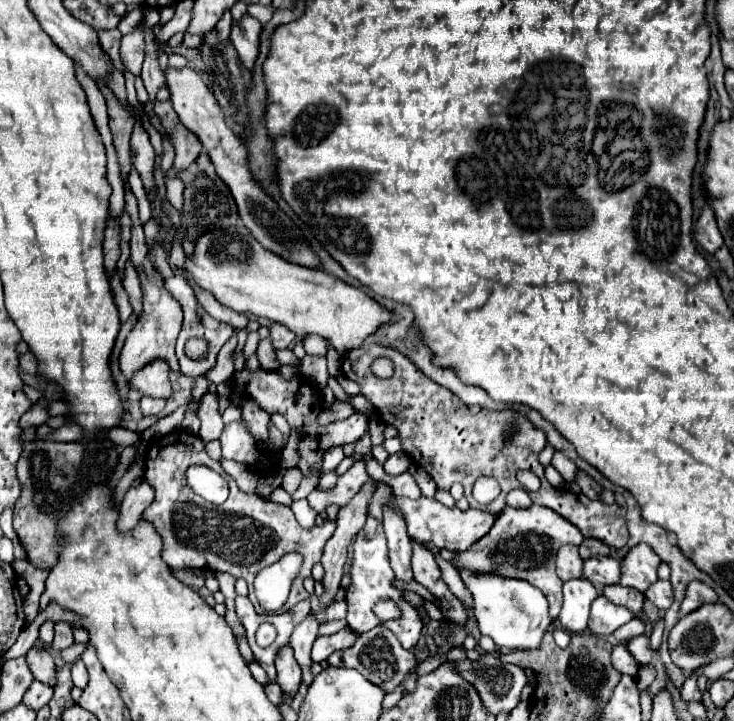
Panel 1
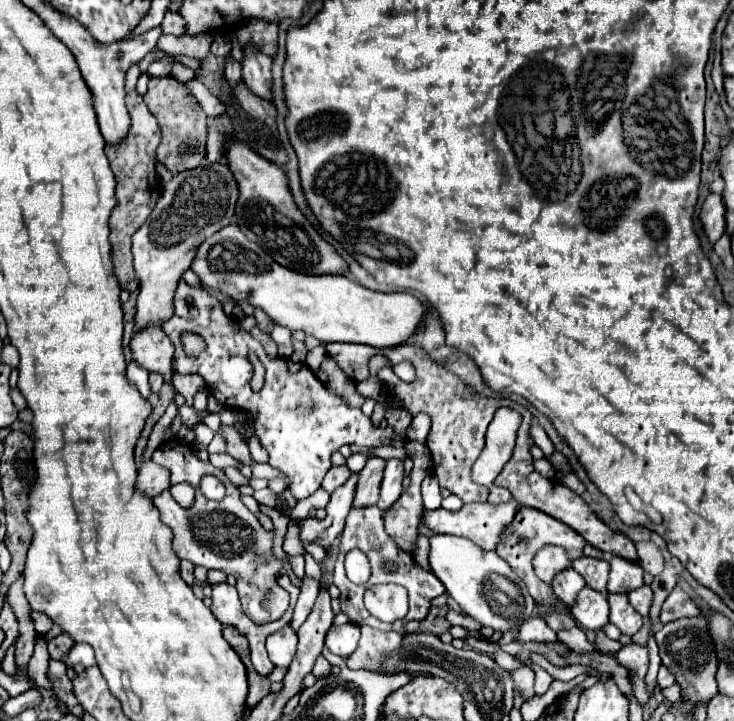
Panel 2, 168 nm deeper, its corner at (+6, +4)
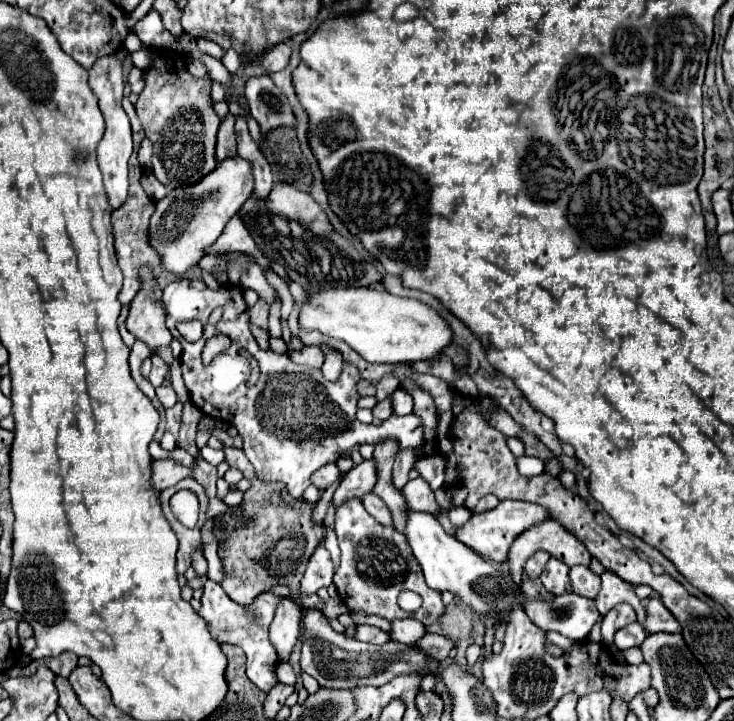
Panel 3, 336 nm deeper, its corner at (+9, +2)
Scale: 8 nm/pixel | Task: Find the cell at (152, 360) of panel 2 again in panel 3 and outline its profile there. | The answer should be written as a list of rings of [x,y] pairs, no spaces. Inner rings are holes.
[[[140,267],[140,289],[130,303],[126,329],[154,351],[170,345],[172,335],[166,327],[166,309],[162,303],[162,289],[156,283],[152,269]]]

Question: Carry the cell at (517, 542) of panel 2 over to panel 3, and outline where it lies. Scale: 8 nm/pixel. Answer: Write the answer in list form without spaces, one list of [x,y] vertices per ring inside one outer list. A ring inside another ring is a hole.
[[[544,521],[540,525],[534,525],[532,529],[528,529],[528,533],[522,533],[510,549],[510,557],[508,557],[508,565],[512,571],[512,579],[522,579],[522,571],[524,571],[524,561],[536,553],[536,551],[548,551],[552,556],[562,560],[569,567],[582,564],[590,565],[592,555],[588,553],[588,549],[582,545],[582,541],[578,541],[568,529],[564,529],[560,523],[556,521]]]

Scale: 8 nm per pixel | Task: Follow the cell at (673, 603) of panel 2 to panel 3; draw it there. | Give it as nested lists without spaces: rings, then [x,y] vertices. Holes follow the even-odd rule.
[[[654,597],[646,607],[644,629],[648,633],[680,633],[680,623],[672,617],[672,613],[668,613],[668,609],[664,609],[660,597]]]

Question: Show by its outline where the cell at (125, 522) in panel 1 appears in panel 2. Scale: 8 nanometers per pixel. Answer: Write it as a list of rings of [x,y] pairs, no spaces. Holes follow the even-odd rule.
[[[145,461],[139,467],[135,491],[153,497],[153,495],[159,495],[161,491],[165,491],[167,487],[169,487],[169,471],[165,467],[153,465],[151,461]]]

